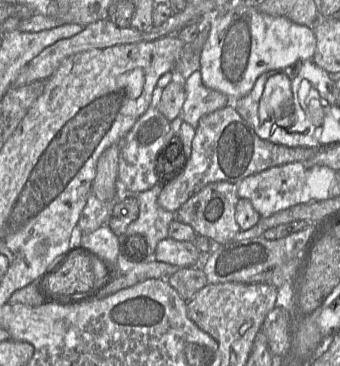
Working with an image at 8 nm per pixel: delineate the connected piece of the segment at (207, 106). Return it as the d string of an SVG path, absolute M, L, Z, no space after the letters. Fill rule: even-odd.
M197 70L185 80L186 98L182 106L183 120L179 137L187 159L191 156L192 141L199 120L207 114L229 105L229 98L216 90L206 87Z

